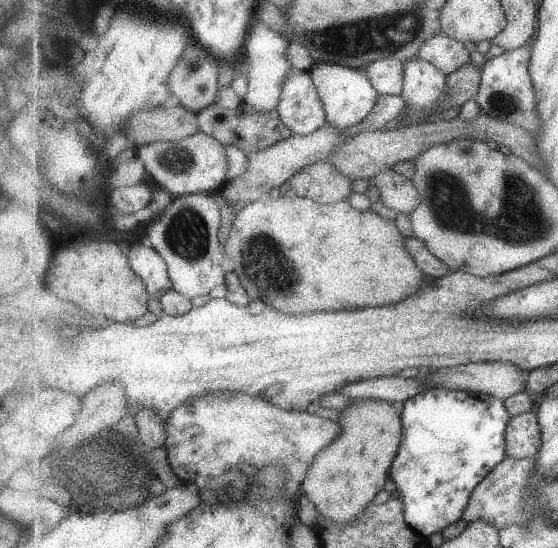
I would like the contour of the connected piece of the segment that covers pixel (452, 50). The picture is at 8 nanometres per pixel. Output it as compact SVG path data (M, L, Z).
M440 30L436 36L432 36L422 44L418 58L431 62L450 76L469 63L471 53L466 50L464 42L446 36L446 33Z

